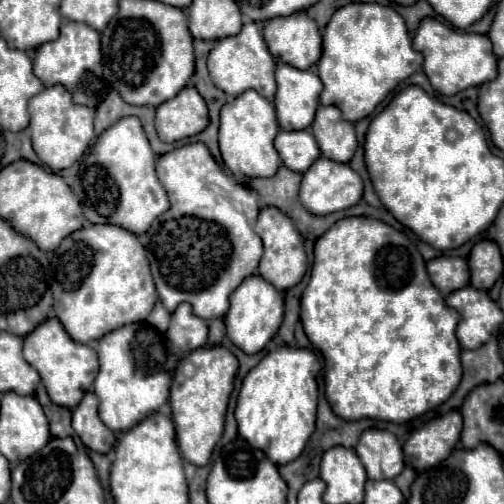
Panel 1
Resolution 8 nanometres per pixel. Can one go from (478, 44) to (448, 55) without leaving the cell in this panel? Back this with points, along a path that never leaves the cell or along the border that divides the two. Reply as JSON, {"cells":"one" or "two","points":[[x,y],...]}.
{"cells":"one","points":[[464,56]]}

